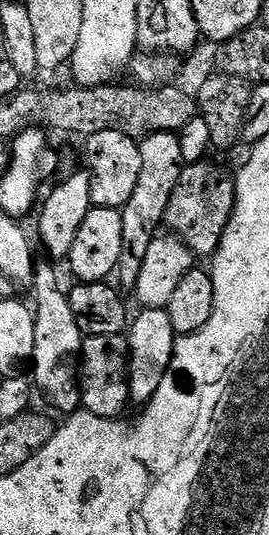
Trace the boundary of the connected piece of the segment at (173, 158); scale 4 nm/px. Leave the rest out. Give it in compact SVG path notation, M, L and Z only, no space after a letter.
M160 132L139 141L140 148L140 181L132 192L132 200L122 206L124 220L124 248L120 248L120 264L116 271L117 285L123 291L133 291L136 280L140 280L140 268L144 268L144 256L148 256L148 248L154 238L159 237L163 229L168 200L172 200L172 192L176 192L176 184L182 175L183 161L180 156L180 140L177 133Z

